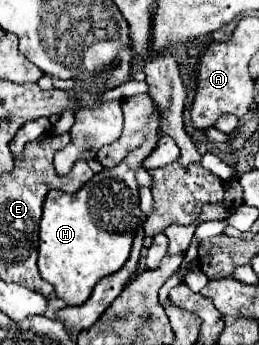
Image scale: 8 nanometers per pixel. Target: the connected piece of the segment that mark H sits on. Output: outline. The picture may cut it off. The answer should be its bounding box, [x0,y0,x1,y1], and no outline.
[38,113,160,305]

